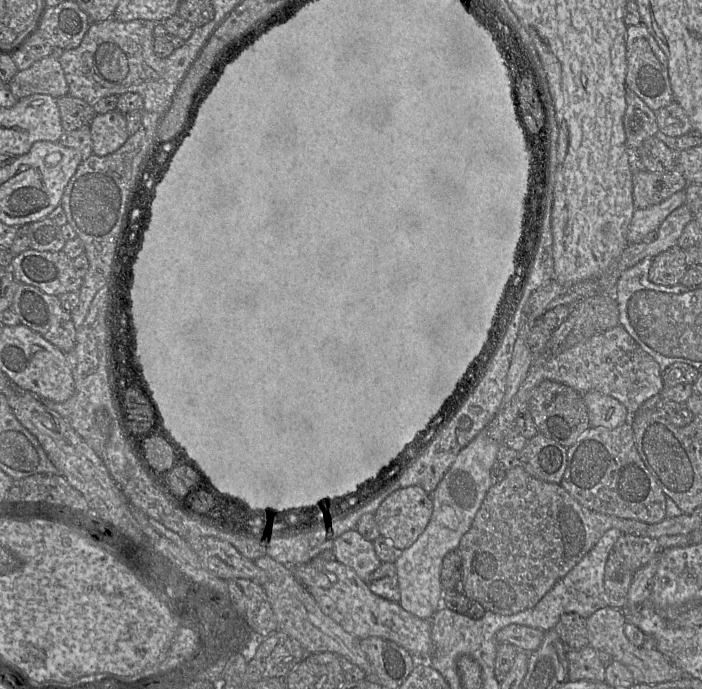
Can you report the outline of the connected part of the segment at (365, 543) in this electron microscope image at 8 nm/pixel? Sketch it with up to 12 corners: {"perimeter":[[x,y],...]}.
{"perimeter":[[357,529],[334,541],[335,560],[366,583],[382,564]]}

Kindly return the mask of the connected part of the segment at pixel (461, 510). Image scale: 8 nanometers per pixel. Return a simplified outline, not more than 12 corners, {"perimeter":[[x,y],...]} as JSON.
{"perimeter":[[486,427],[431,494],[431,519],[394,563],[404,610],[431,621],[442,562],[493,485]]}

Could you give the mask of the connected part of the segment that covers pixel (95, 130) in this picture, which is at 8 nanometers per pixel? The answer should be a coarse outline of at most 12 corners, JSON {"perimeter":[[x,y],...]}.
{"perimeter":[[118,109],[96,114],[89,126],[92,151],[114,153],[129,137]]}

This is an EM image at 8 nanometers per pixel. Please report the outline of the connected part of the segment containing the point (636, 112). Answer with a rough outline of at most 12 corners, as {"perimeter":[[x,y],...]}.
{"perimeter":[[625,85],[623,125],[637,150],[659,131],[656,112]]}

